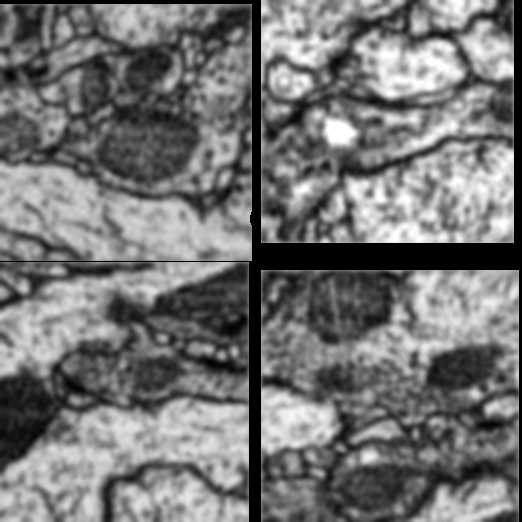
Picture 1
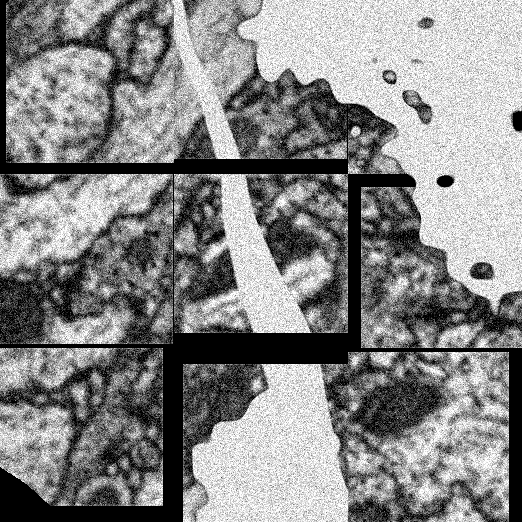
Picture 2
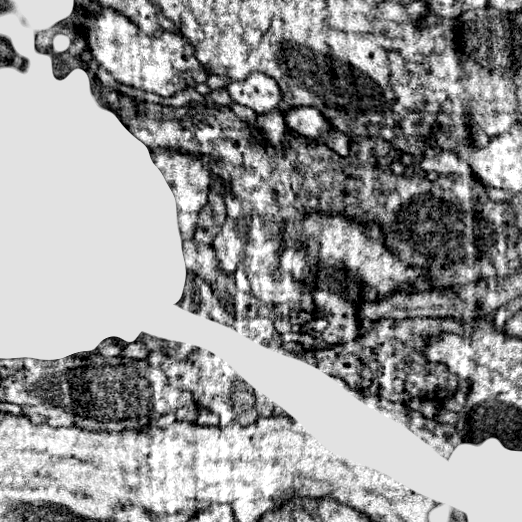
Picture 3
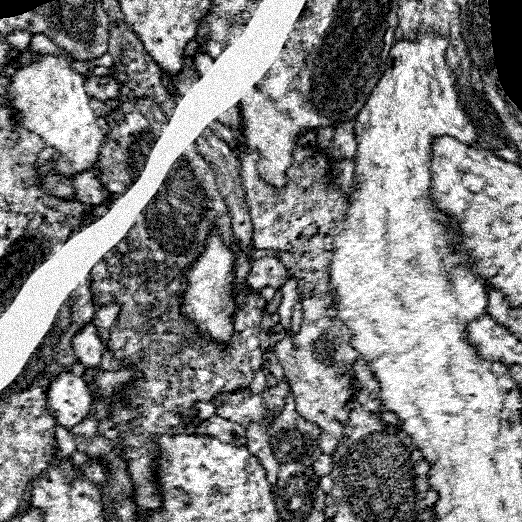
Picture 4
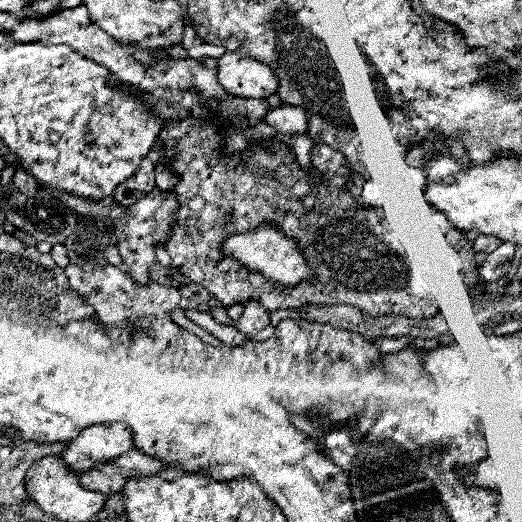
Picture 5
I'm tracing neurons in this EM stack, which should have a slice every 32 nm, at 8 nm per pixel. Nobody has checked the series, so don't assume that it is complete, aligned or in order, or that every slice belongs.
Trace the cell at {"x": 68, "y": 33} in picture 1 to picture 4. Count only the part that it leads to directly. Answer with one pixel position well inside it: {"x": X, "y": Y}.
{"x": 241, "y": 406}

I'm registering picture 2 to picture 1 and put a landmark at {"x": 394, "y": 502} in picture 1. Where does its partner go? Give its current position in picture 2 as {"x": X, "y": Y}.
{"x": 206, "y": 385}

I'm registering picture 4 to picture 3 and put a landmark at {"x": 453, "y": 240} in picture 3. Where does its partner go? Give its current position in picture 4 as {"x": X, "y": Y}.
{"x": 180, "y": 188}

